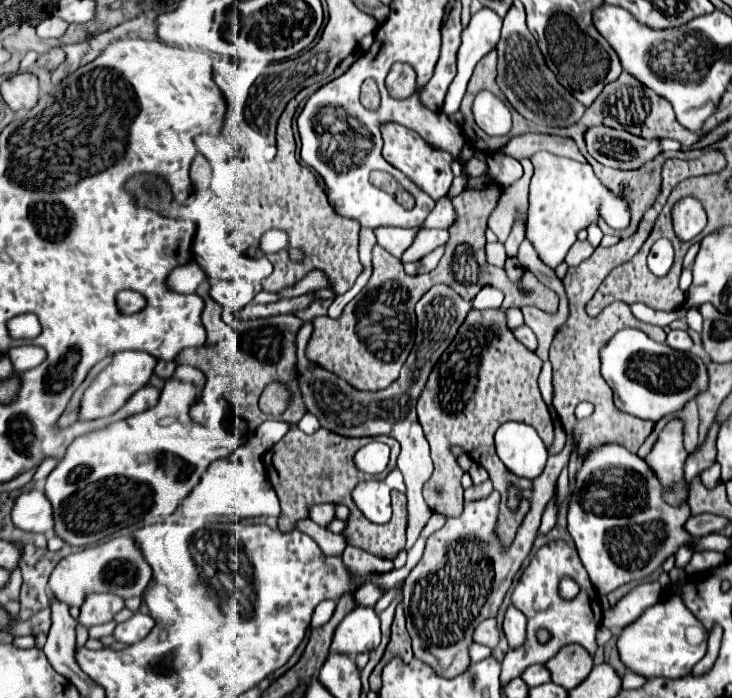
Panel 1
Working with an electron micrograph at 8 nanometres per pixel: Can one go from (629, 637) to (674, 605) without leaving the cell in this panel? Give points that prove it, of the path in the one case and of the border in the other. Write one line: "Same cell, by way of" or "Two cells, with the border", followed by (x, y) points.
Same cell, by way of (652, 641)

